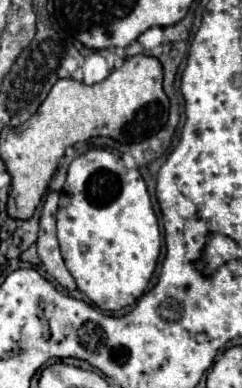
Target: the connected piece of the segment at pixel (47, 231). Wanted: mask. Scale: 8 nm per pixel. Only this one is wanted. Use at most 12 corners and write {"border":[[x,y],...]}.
{"border":[[58,192],[44,200],[38,256],[46,272],[64,288],[76,282],[56,240]]}

